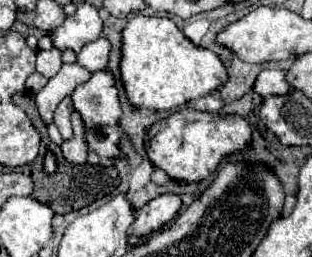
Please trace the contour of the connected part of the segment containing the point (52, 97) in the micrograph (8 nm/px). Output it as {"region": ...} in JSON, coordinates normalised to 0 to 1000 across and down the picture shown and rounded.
{"region":[[[250,245],[199,253],[199,268],[173,300],[154,307],[147,339],[128,362],[115,362],[115,409],[122,409],[135,471],[147,486],[167,479],[167,447],[173,447],[179,409],[212,370],[224,370],[250,331],[276,323],[282,307],[288,307],[288,276],[269,268],[269,261],[256,261]]]}

